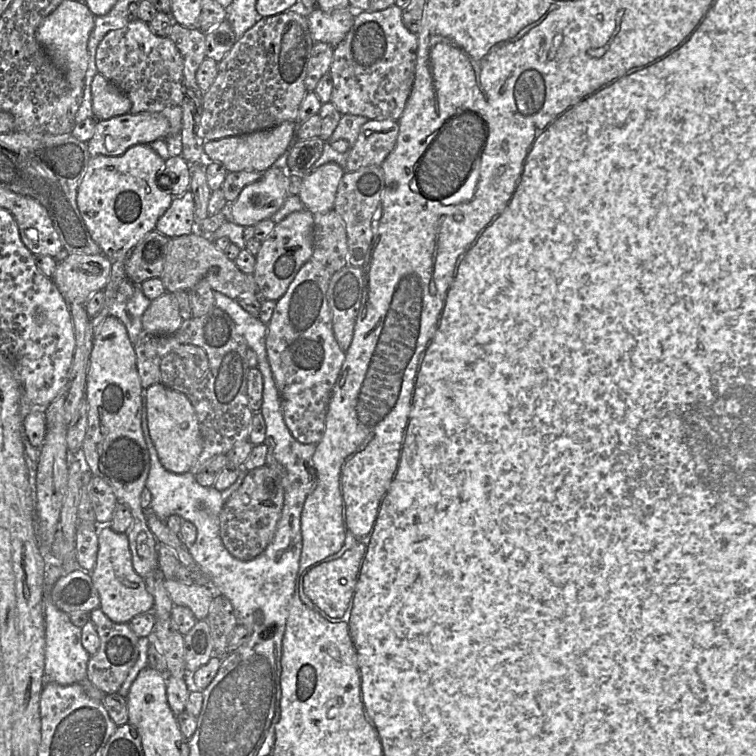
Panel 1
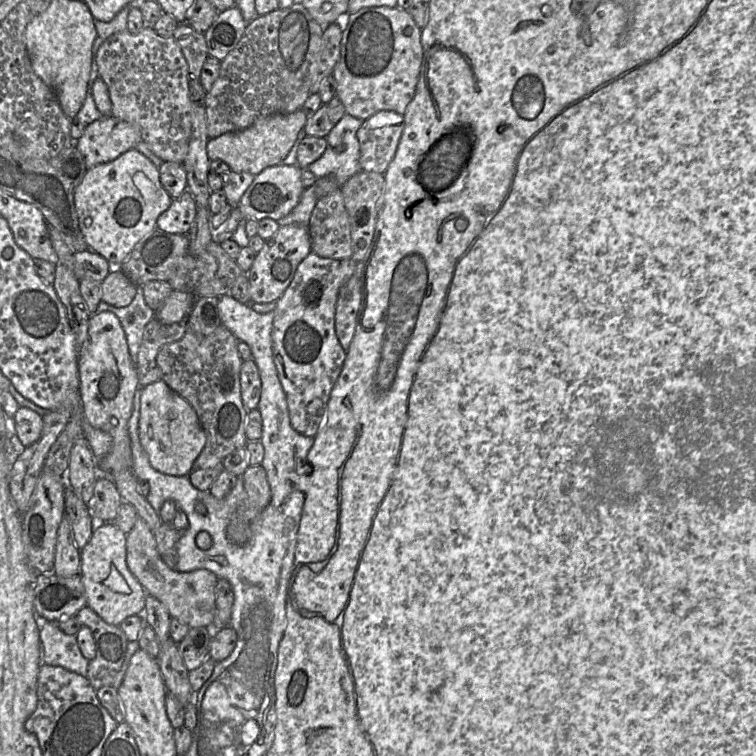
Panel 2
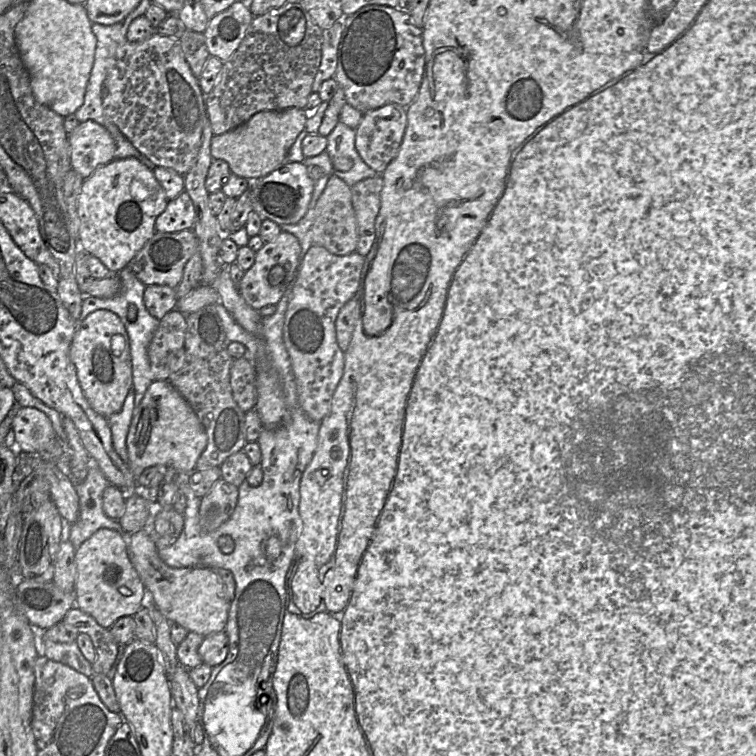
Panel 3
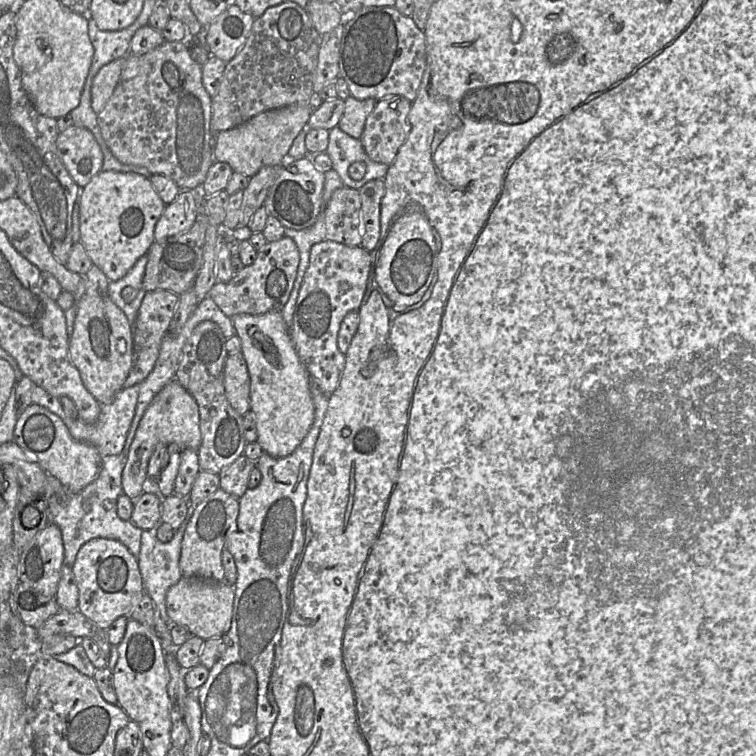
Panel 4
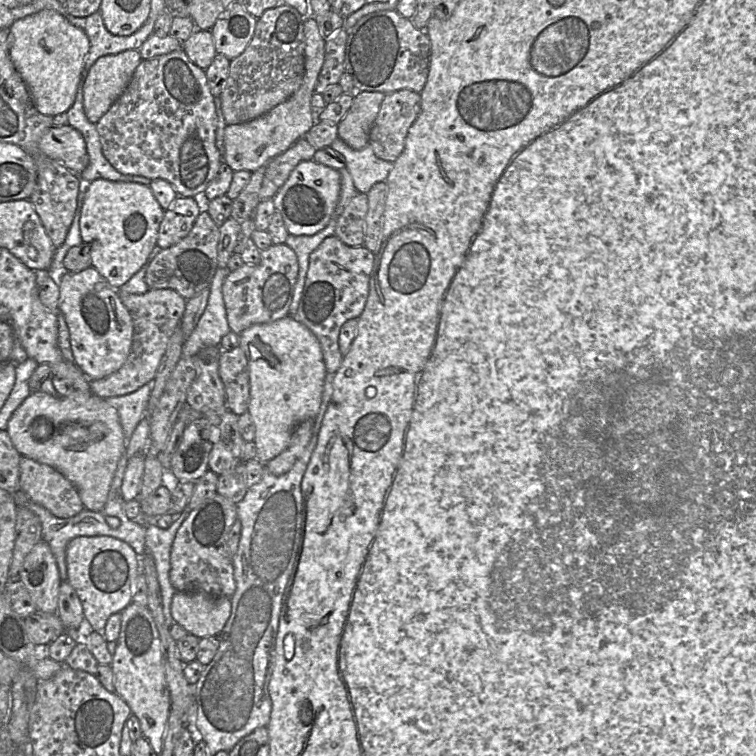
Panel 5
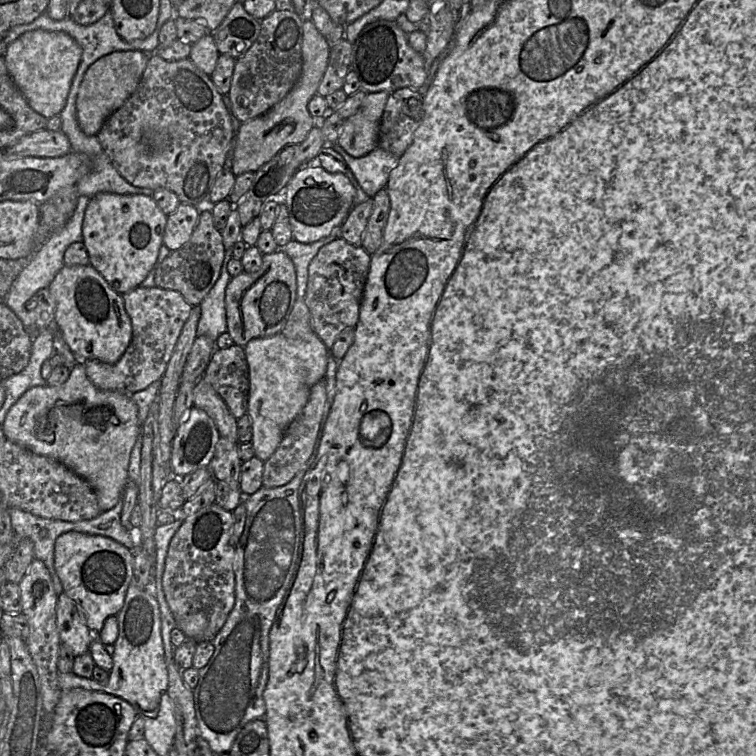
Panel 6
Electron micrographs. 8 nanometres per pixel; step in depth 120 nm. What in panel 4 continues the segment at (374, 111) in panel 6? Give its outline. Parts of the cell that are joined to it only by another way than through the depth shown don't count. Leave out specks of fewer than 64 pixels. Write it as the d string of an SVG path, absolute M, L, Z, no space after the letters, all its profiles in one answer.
M350 95L345 100L344 113L338 123L339 128L349 136L360 139L366 119L376 106L377 100L359 100Z

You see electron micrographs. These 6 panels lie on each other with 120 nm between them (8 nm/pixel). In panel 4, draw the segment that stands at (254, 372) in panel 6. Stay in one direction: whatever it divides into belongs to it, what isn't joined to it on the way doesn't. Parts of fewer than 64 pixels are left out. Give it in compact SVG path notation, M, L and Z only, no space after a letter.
M281 313L263 315L238 314L231 318L241 340L241 353L250 376L250 411L255 415L257 442L263 452L283 458L291 454L303 441L314 420L314 403L311 394L311 377L300 360L290 335L290 328Z

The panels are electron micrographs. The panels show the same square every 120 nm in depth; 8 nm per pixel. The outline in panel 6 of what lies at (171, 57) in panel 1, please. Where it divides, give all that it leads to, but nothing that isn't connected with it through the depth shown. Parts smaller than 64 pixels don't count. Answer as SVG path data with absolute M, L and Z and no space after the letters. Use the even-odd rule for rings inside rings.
M151 54L135 92L107 118L96 136L114 168L129 183L153 191L161 188L170 190L177 195L180 203L196 206L210 200L211 189L224 168L231 147L233 126L222 95L210 76L197 68L189 58L166 61ZM150 126L163 126L169 131L171 144L164 151L153 152L143 143L144 131Z

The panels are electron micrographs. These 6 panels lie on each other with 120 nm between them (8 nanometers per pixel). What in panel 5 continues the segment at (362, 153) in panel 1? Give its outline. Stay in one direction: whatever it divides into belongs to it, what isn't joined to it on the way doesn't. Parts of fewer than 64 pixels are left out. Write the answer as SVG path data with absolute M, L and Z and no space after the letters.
M401 89L385 95L369 135L369 146L378 158L391 163L396 161L404 150L408 130L420 111L421 96L417 92Z

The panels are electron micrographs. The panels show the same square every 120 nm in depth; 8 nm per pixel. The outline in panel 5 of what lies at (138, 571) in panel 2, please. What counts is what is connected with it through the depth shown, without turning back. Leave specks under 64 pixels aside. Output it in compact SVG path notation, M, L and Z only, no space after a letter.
M176 591L171 602L171 614L174 623L182 626L189 634L198 638L218 635L231 614L231 598L214 597L205 592Z

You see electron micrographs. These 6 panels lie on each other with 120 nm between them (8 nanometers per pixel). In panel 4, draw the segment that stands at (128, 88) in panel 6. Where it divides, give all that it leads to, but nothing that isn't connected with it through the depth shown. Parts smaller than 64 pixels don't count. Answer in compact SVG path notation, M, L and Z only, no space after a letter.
M125 57L118 58L103 66L93 79L91 87L91 106L96 114L104 108L117 86Z

